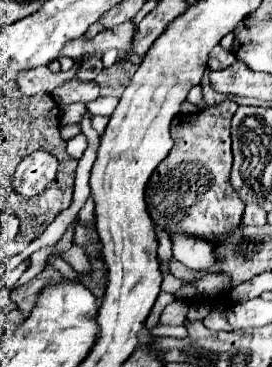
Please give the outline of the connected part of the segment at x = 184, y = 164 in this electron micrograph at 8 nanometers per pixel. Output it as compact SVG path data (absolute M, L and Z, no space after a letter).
M233 100L193 114L177 114L171 122L175 146L169 156L155 168L147 184L147 210L161 230L187 232L193 236L223 236L235 224L241 224L243 200L231 186L231 134L229 124L237 110Z

